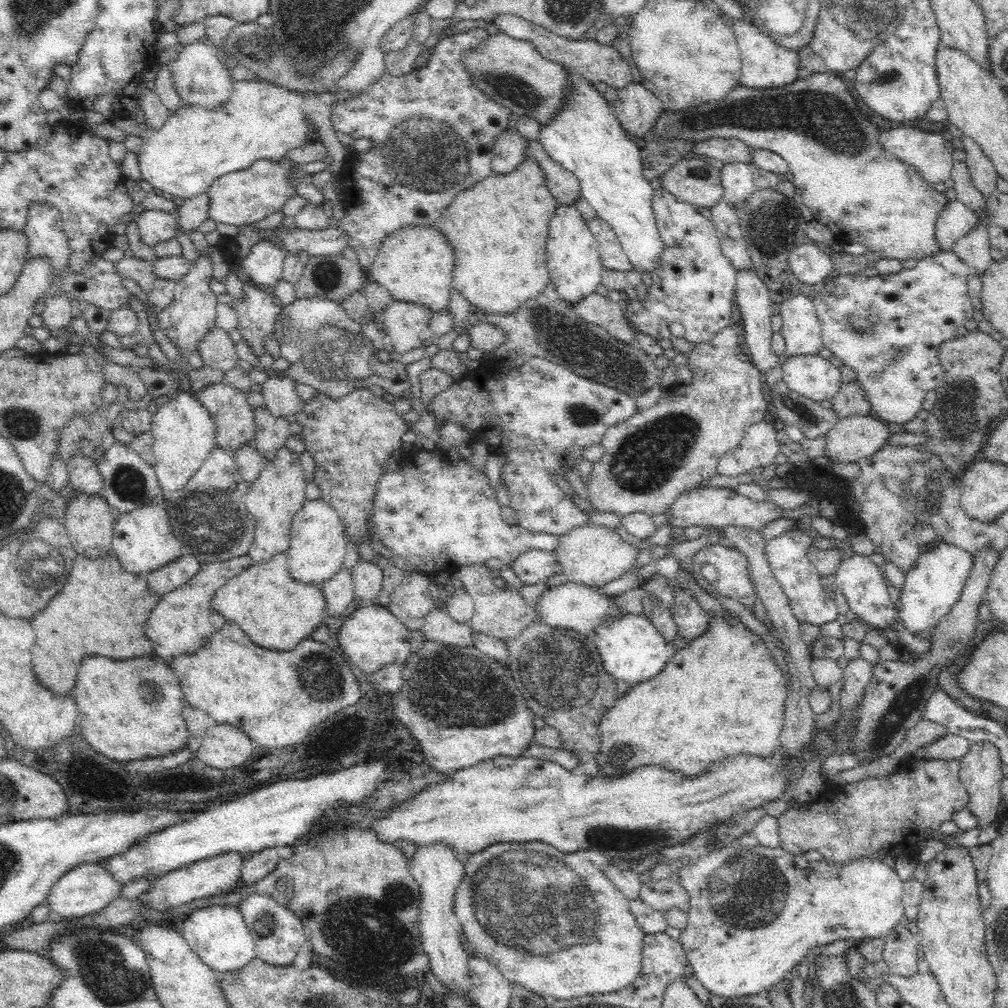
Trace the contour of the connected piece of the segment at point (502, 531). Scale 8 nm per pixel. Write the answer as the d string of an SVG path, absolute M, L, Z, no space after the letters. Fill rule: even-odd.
M437 448L415 449L410 453L405 452L400 464L400 470L384 471L378 479L372 513L379 542L391 550L392 555L388 560L406 575L415 571L426 574L454 572L458 567L484 563L489 558L499 558L504 566L510 567L523 552L532 549L554 552L558 537L548 533L532 533L516 523L510 525L503 522L501 506L488 476L485 471L476 470L468 460L450 460Z

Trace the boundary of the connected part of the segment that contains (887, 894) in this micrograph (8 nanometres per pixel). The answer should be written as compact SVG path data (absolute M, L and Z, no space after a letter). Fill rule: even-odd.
M736 839L728 843L728 846L723 846L719 849L709 849L708 854L701 855L696 862L691 861L690 864L682 866L676 880L678 880L678 883L682 885L688 897L690 897L690 904L688 904L688 909L690 910L688 910L686 918L686 928L682 931L679 939L684 951L686 951L688 963L692 964L693 973L696 974L698 980L702 982L702 985L706 987L709 993L728 999L768 992L769 988L788 978L790 970L803 962L805 956L813 948L824 947L836 942L836 940L857 943L874 938L883 939L892 932L892 928L900 924L901 918L905 916L903 901L901 900L904 884L897 872L881 860L876 859L876 857L857 858L841 866L820 857L810 858L809 855L805 854L795 855L784 850L782 847L768 848L759 844L751 847L742 846Z

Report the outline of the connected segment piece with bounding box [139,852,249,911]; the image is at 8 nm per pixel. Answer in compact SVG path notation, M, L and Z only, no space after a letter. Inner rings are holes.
M223 852L221 855L199 860L168 872L155 880L152 889L139 900L158 911L181 907L194 900L224 895L232 892L241 884L241 869L248 853Z

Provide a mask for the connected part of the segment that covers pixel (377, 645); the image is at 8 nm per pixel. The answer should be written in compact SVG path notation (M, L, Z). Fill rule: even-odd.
M364 603L360 608L344 619L344 623L338 630L336 644L340 652L348 656L351 664L355 664L359 670L372 674L385 664L398 663L404 666L408 657L415 653L426 640L421 630L410 632L389 611L387 606L376 603Z

